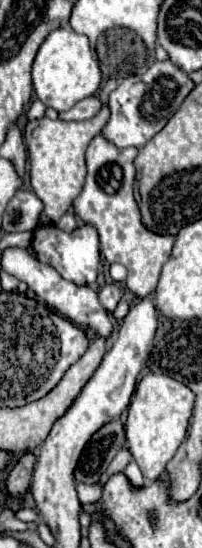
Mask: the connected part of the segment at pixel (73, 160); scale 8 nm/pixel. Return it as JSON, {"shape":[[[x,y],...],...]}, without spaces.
{"shape":[[[104,106],[94,118],[82,122],[66,122],[66,120],[50,120],[50,118],[28,122],[30,130],[24,132],[24,140],[30,156],[30,184],[36,196],[44,202],[42,214],[48,216],[52,222],[56,222],[72,206],[74,198],[80,194],[86,178],[84,152],[90,140],[104,128],[108,118],[110,118],[110,110],[108,106]]]}

